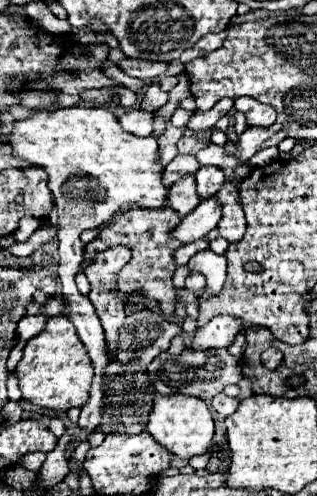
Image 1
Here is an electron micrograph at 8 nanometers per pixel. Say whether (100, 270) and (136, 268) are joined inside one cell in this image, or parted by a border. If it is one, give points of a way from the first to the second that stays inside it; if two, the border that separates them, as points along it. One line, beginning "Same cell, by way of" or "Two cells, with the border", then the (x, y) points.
Two cells, with the border (129, 249), (132, 249), (132, 257), (131, 260), (122, 268), (122, 270), (118, 272), (118, 289)

